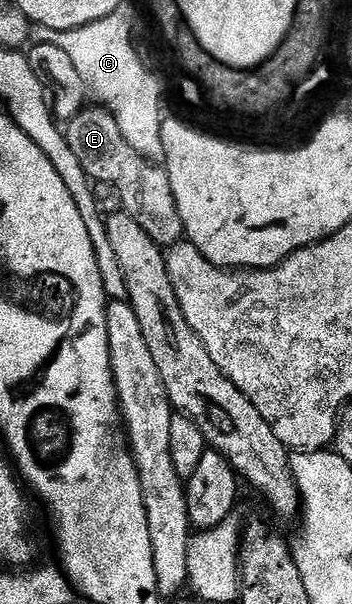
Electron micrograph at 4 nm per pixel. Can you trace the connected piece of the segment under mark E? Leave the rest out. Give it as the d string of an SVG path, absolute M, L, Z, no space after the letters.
M97 104L87 105L65 123L64 133L76 160L80 160L80 168L84 168L86 175L95 183L114 186L122 201L121 209L132 216L148 236L152 236L155 244L169 248L183 241L182 221L176 208L176 198L172 196L170 177L161 165L140 156L132 144L124 140L124 132L120 132L120 124L116 124L109 110Z

